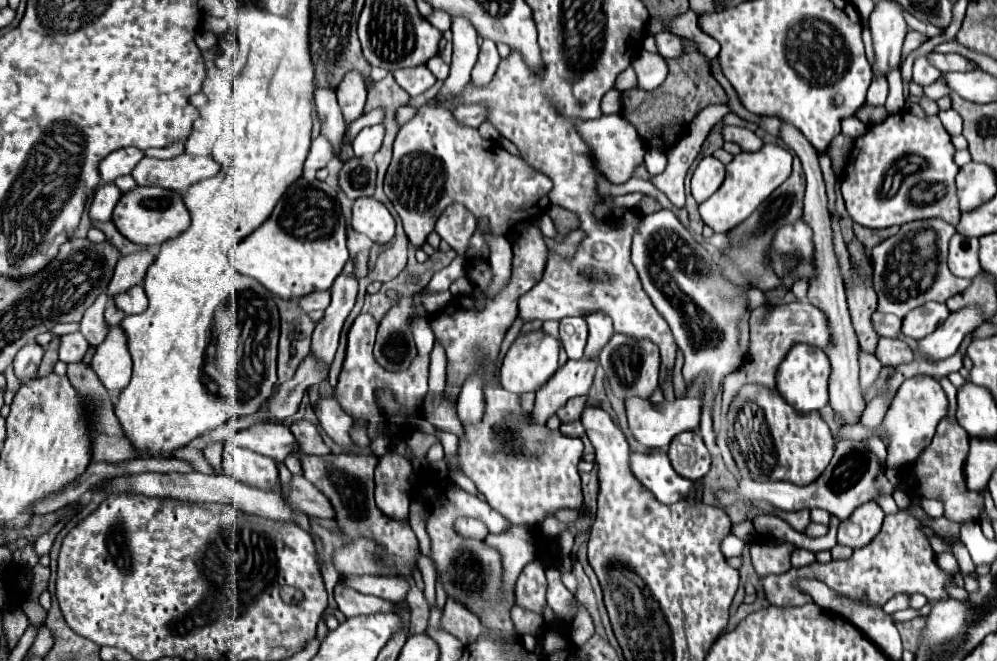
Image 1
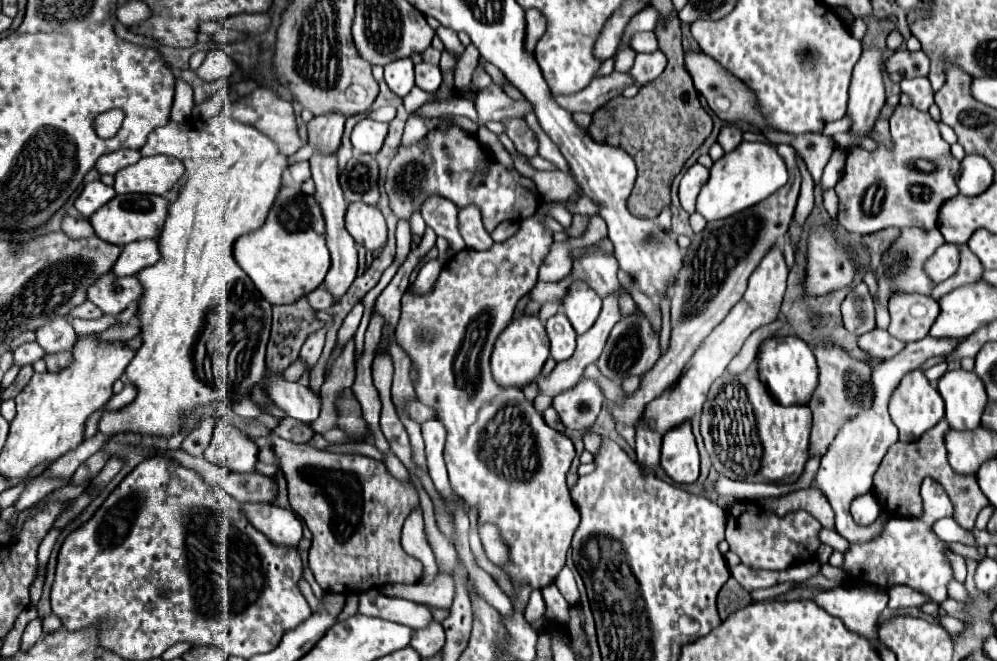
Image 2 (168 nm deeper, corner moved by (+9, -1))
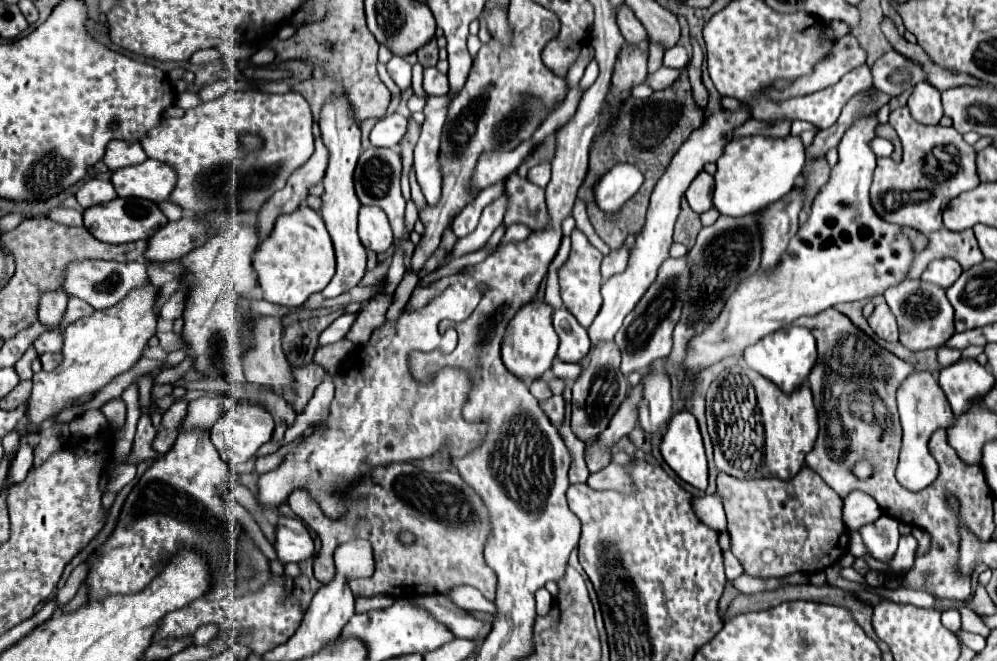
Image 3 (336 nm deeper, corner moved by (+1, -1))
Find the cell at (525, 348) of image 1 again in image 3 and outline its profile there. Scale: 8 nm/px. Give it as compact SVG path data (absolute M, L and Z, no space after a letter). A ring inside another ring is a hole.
M531 300L515 314L515 318L507 326L507 332L505 332L505 338L501 344L503 364L511 374L515 374L521 380L531 382L531 380L541 378L555 360L559 336L553 330L551 314L553 314L553 308L549 304L545 304L541 300Z

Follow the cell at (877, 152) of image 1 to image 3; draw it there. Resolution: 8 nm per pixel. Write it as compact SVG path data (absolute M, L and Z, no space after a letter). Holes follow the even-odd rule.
M907 106L893 110L889 116L889 124L897 130L903 142L903 160L901 164L895 164L891 158L877 160L877 168L871 184L873 210L885 222L909 226L927 236L943 226L941 212L949 204L949 200L953 200L961 192L967 192L979 186L977 168L975 168L975 150L973 146L965 144L963 136L955 128L945 128L941 124L937 126L919 124L911 116ZM927 158L955 158L951 160L951 164L955 162L955 166L945 166L943 160L929 164ZM889 206L893 206L893 210L889 210Z

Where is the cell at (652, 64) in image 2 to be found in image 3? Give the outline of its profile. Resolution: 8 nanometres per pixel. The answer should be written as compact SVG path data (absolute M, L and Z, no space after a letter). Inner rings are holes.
M681 46L669 48L663 56L663 66L667 66L667 68L683 68L687 64L689 64L689 56L687 56L685 48L681 48Z

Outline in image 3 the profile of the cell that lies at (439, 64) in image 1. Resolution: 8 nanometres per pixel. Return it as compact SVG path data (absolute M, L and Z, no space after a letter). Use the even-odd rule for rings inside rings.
M435 66L425 68L425 76L423 76L423 88L429 96L443 96L445 92L449 92L449 80L447 74L439 72Z

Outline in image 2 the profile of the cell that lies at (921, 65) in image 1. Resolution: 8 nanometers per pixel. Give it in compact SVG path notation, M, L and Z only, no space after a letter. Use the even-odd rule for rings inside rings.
M913 78L913 80L903 80L901 82L901 92L911 98L913 108L927 112L929 106L933 104L933 88L927 78Z

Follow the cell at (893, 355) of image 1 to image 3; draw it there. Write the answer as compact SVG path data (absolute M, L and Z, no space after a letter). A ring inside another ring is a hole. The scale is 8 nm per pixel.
M885 302L877 304L873 314L869 316L869 326L873 328L873 332L883 338L885 342L899 342L899 334L897 334L897 320L893 316L893 312L889 310L889 306Z

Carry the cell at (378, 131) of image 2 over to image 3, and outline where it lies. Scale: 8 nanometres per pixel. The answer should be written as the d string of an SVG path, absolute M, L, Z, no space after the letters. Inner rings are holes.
M399 114L383 116L373 126L369 140L373 146L379 146L379 148L395 148L399 140L405 136L405 130L407 130L407 118Z

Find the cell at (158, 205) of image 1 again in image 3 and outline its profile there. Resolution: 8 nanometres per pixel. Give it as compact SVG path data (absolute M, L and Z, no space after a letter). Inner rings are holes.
M115 198L109 204L101 204L85 210L83 220L85 220L85 228L97 240L103 240L107 244L127 244L137 240L149 240L159 228L167 224L167 216L161 212L159 204L151 200L141 200L141 198Z

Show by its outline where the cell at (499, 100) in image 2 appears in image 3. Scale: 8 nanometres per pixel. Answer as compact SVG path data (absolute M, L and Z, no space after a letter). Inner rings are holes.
M659 68L657 72L653 74L647 74L645 78L645 84L653 90L663 90L667 86L671 86L679 76L679 70L673 70L673 68Z

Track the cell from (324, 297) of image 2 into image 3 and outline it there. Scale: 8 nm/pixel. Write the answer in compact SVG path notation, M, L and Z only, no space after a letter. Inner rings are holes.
M343 96L331 98L321 112L319 118L319 128L321 128L321 136L325 146L329 148L329 168L325 172L323 184L325 184L325 192L323 192L323 208L321 208L321 216L325 220L325 226L329 230L329 236L333 240L333 248L335 248L335 256L337 256L337 272L331 280L331 284L323 290L325 298L335 298L339 294L343 294L345 290L353 288L359 284L359 280L365 274L365 246L361 244L359 236L357 236L357 212L361 208L361 202L355 196L355 188L353 188L353 170L357 164L357 158L361 154L361 130L359 124L353 118L353 112L349 110L349 104Z

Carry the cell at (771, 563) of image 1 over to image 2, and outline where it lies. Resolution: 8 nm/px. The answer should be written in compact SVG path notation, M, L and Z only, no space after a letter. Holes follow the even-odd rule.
M733 502L727 508L727 530L725 540L729 542L729 550L735 552L741 562L749 568L763 570L787 570L797 564L815 562L813 558L821 546L819 520L815 520L809 512L787 512L779 518L775 512L761 508L757 502Z

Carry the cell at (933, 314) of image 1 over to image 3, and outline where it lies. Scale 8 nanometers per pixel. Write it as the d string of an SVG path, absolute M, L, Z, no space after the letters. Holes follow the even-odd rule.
M905 278L901 284L889 288L883 296L885 296L891 312L897 318L899 342L903 346L907 346L909 350L935 348L937 344L943 344L945 340L949 340L949 336L955 334L955 328L953 328L953 306L949 304L943 288L939 288L939 286L931 284L931 282Z

